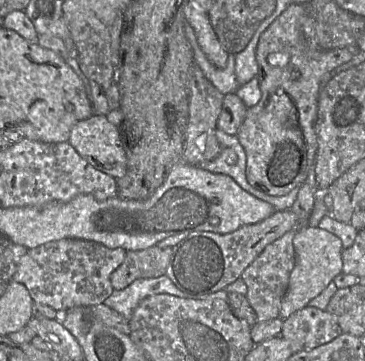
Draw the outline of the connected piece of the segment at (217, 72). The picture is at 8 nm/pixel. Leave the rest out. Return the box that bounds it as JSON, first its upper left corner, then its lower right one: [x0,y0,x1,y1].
[185,18,240,95]

